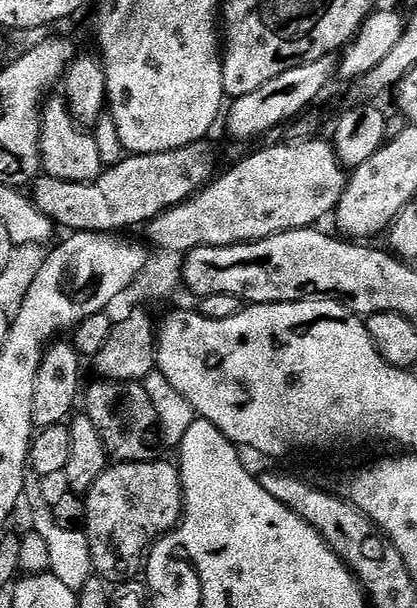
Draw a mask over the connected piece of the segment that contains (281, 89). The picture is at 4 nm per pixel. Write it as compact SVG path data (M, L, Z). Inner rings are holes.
M327 54L318 60L310 60L306 64L298 64L298 68L290 68L267 84L262 84L250 96L235 99L227 107L228 134L240 142L248 142L251 138L258 138L267 130L272 130L282 122L289 123L297 119L307 108L320 98L320 93L327 88L338 74L338 58L336 54ZM232 106L232 107L231 107Z

